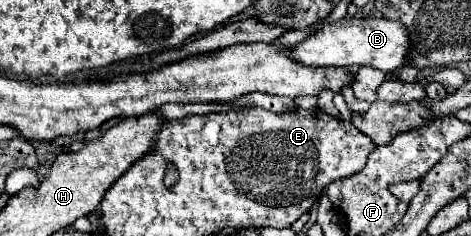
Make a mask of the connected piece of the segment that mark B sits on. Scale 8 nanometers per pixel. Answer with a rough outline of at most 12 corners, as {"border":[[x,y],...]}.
{"border":[[345,17],[287,55],[309,67],[407,65],[409,29]]}

